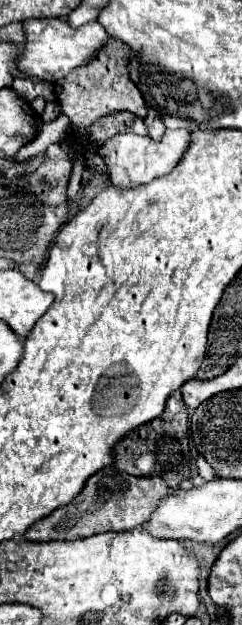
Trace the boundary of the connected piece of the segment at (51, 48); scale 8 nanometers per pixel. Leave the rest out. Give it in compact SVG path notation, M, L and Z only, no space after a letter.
M64 19L24 21L24 31L26 31L26 47L20 57L18 69L28 77L50 83L64 79L74 67L88 63L90 57L94 57L94 53L98 53L110 39L106 35L106 29L98 21L90 21L80 29L72 29Z

